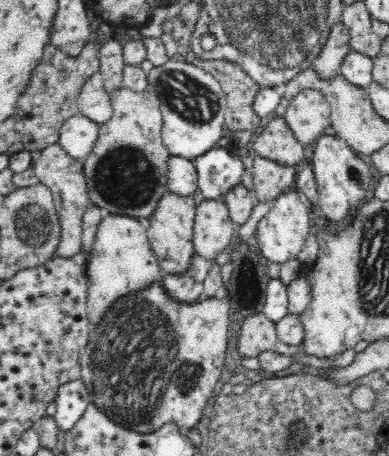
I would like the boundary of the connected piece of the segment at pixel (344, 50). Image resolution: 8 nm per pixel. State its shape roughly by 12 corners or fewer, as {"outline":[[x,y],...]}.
{"outline":[[335,23],[323,50],[312,64],[319,78],[341,75],[352,51],[349,30]]}

